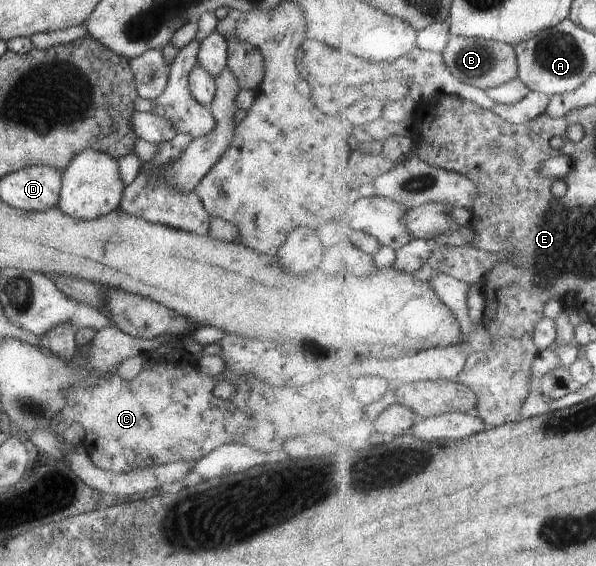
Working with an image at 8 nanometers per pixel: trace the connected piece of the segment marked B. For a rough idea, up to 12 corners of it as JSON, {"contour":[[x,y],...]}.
{"contour":[[451,35],[442,54],[459,81],[482,90],[518,78],[516,49]]}

